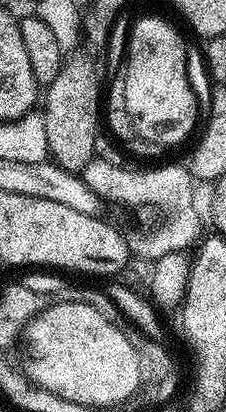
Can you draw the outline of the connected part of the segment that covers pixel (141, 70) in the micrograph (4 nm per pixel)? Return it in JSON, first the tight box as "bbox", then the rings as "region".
{"bbox":[122,16,199,144],"region":[[[143,16],[129,28],[129,43],[122,69],[125,78],[125,106],[133,118],[138,139],[151,144],[179,144],[195,128],[199,104],[187,73],[187,44],[167,20]]]}

